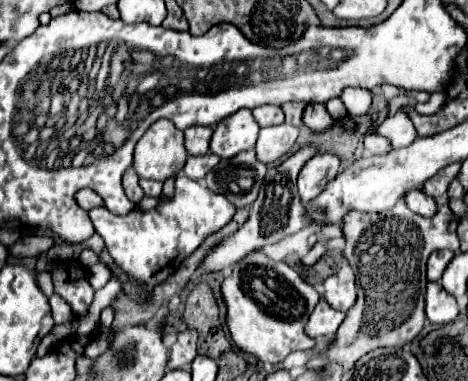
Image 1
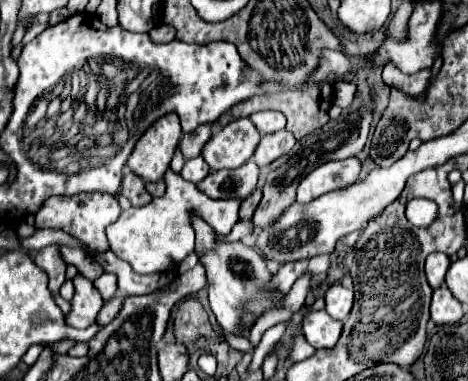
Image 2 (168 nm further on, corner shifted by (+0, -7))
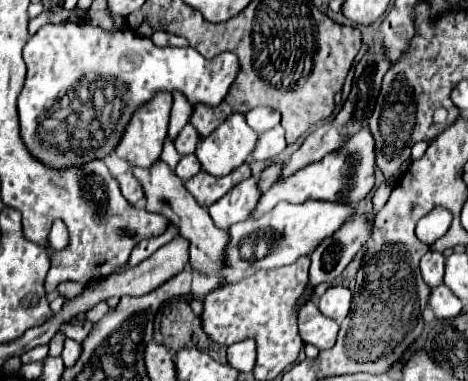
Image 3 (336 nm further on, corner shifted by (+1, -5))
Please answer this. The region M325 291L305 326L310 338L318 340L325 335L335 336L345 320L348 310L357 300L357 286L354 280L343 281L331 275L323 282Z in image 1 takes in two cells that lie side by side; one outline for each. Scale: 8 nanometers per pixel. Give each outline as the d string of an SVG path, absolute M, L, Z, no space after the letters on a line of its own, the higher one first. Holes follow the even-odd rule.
M334 274L323 282L323 287L323 298L336 311L347 314L357 300L357 286L354 280L343 281Z
M321 297L305 326L306 334L315 340L325 335L335 336L345 316L344 312L336 311Z

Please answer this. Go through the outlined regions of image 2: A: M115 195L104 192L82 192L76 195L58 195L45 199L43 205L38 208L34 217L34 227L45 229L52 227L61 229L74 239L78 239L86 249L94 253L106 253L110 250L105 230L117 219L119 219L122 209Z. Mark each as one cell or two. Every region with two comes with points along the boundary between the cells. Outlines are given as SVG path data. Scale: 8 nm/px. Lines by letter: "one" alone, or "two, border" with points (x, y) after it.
A: one

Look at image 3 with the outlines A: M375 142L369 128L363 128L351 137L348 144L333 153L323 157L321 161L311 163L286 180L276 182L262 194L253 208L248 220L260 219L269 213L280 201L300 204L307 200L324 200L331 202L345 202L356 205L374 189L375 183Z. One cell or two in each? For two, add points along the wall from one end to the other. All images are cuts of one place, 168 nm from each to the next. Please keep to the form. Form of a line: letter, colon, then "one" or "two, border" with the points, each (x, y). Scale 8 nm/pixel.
A: one

